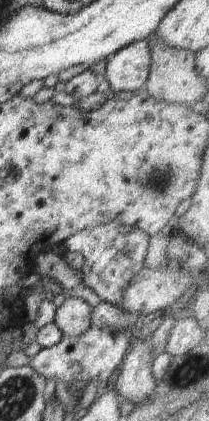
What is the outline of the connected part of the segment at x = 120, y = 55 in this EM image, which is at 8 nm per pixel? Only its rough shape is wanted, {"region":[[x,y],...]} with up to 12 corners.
{"region":[[148,40],[107,57],[110,94],[138,91],[150,73]]}

